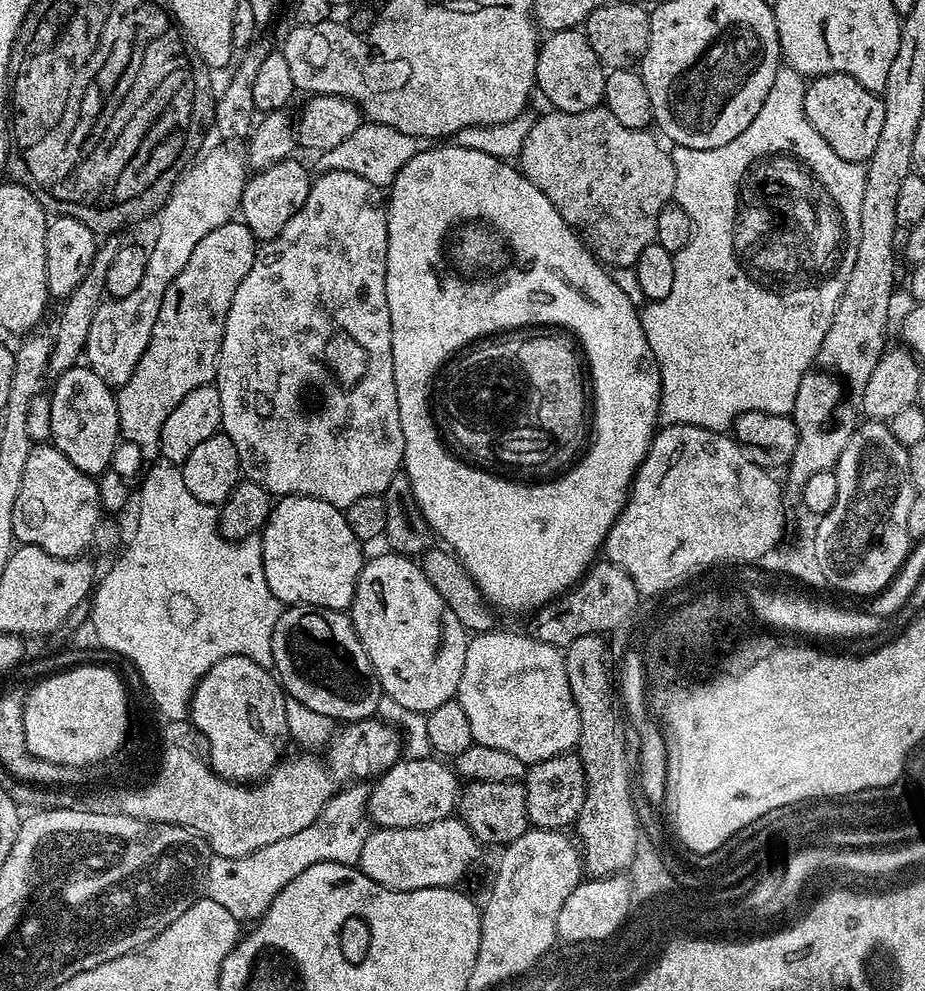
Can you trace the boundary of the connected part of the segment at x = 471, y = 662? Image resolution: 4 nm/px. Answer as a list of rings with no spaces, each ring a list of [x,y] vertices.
[[[500,631],[478,632],[469,639],[466,666],[462,666],[462,678],[454,697],[466,710],[466,718],[470,718],[473,741],[494,746],[494,750],[506,750],[514,758],[522,758],[525,766],[573,751],[580,742],[580,719],[574,694],[570,694],[570,682],[566,682],[563,651],[531,634]]]

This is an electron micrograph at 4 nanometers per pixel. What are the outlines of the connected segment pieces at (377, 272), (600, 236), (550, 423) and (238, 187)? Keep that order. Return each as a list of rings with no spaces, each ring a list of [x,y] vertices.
[[[346,170],[319,173],[310,186],[306,202],[282,226],[273,240],[257,247],[254,266],[234,290],[234,302],[226,314],[220,357],[214,381],[222,398],[223,435],[234,442],[238,450],[241,473],[266,491],[282,496],[313,496],[341,510],[350,507],[358,498],[378,496],[390,486],[390,478],[401,471],[404,463],[402,422],[398,422],[398,394],[394,390],[394,354],[390,330],[390,306],[386,306],[386,246],[388,245],[388,205],[385,193],[374,182],[358,178]]]
[[[603,106],[581,112],[548,110],[545,116],[537,115],[533,119],[530,134],[526,134],[526,142],[520,151],[518,167],[524,173],[525,178],[534,182],[534,186],[538,186],[538,190],[542,190],[542,194],[546,194],[546,198],[550,198],[550,202],[554,202],[554,210],[558,210],[558,214],[562,214],[562,218],[568,223],[569,228],[583,240],[588,251],[605,266],[635,266],[638,262],[638,254],[642,254],[642,250],[646,250],[646,246],[650,246],[655,241],[658,214],[661,212],[662,206],[666,206],[676,195],[676,171],[674,170],[672,153],[667,147],[664,149],[650,133],[651,131],[643,128],[622,126],[622,122],[618,122],[618,118],[614,118],[614,114],[610,114],[610,110]]]
[[[520,320],[520,324],[488,328],[488,332],[476,332],[476,336],[460,340],[460,344],[456,344],[456,348],[452,348],[452,352],[448,352],[448,356],[444,356],[444,360],[440,360],[436,368],[432,368],[432,376],[428,376],[428,384],[424,384],[424,396],[432,401],[432,415],[440,429],[441,437],[455,455],[475,467],[491,470],[496,474],[506,474],[510,480],[544,482],[553,474],[567,469],[577,453],[585,447],[584,427],[587,424],[589,427],[590,424],[590,402],[600,397],[600,388],[596,388],[596,368],[592,368],[592,352],[588,352],[584,336],[580,336],[580,332],[572,328],[572,324],[564,324],[564,320]]]
[[[220,147],[224,148],[212,148],[196,165],[193,163],[176,181],[167,200],[163,201],[155,221],[156,237],[148,248],[146,274],[142,274],[138,290],[126,294],[126,298],[121,300],[105,299],[98,314],[94,314],[94,322],[90,322],[90,334],[84,347],[86,364],[109,386],[125,384],[130,374],[134,374],[150,342],[154,322],[158,322],[162,298],[170,282],[174,282],[174,278],[182,274],[182,266],[190,262],[194,246],[198,246],[198,242],[202,242],[202,238],[206,238],[210,230],[218,230],[218,226],[229,223],[237,215],[250,169],[245,153],[236,149],[239,147]]]

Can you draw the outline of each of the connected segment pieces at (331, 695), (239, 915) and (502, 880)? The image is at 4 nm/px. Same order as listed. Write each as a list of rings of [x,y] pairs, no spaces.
[[[293,604],[285,607],[278,618],[278,626],[274,626],[272,668],[285,693],[291,699],[302,702],[302,706],[314,710],[314,714],[318,714],[325,721],[370,720],[381,711],[380,679],[354,630],[352,617],[347,611],[339,612],[309,604]]]
[[[356,782],[343,787],[336,796],[330,797],[310,826],[290,838],[279,839],[278,842],[262,846],[262,850],[254,850],[245,856],[213,855],[208,861],[207,899],[230,910],[230,914],[234,914],[238,921],[255,922],[264,915],[270,902],[278,898],[281,890],[290,886],[298,874],[302,874],[302,870],[310,870],[310,866],[318,866],[318,862],[327,860],[359,865],[362,846],[370,835],[369,789],[363,788],[364,786],[363,783]]]
[[[529,827],[527,832],[522,834],[522,838],[514,838],[514,842],[503,845],[500,856],[500,865],[496,868],[496,877],[492,880],[492,893],[488,896],[488,901],[482,904],[480,913],[480,945],[478,946],[478,958],[482,958],[482,962],[486,962],[488,966],[514,966],[522,962],[522,956],[526,956],[530,960],[530,970],[535,969],[541,963],[541,959],[548,955],[557,943],[556,923],[558,922],[558,910],[562,910],[562,902],[566,902],[566,898],[570,898],[570,893],[578,887],[582,882],[582,873],[584,872],[584,862],[582,859],[581,849],[578,847],[577,841],[571,835],[568,837],[567,831],[558,828],[534,828]]]

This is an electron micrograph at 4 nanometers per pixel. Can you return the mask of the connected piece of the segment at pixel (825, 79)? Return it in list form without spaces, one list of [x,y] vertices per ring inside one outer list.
[[[826,74],[809,79],[804,90],[804,109],[810,126],[826,138],[826,146],[838,158],[859,164],[872,157],[882,134],[884,101],[877,93],[866,90],[862,82],[850,78],[850,74]]]

